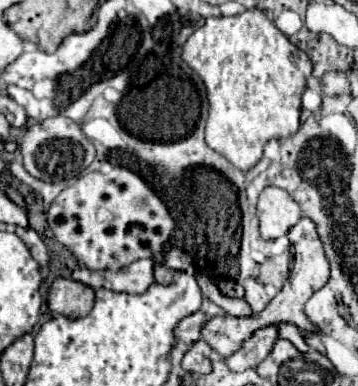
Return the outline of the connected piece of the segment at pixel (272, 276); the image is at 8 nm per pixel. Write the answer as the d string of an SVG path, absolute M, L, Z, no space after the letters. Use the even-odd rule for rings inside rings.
M281 254L281 256L267 258L257 278L261 284L273 284L279 290L285 284L287 276L289 276L289 254Z

